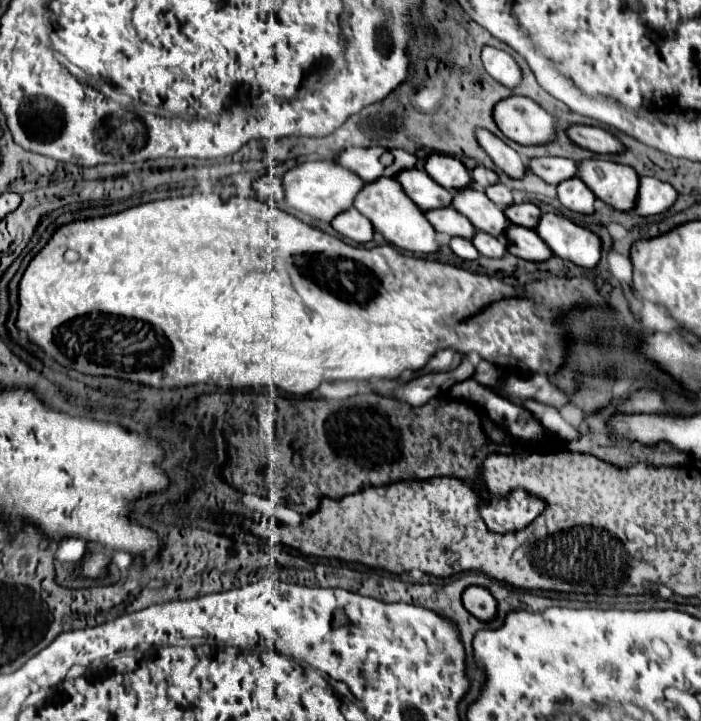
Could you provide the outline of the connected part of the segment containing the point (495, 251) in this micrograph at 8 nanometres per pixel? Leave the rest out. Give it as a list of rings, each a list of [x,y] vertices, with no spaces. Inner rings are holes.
[[[482,231],[476,233],[476,237],[472,239],[472,243],[478,249],[478,253],[484,255],[484,257],[500,259],[506,253],[506,243],[502,239],[496,239],[496,237],[492,237],[488,233],[482,233]]]

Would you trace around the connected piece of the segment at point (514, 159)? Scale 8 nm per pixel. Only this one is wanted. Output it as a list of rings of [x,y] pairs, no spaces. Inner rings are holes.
[[[478,129],[476,131],[476,139],[480,143],[480,147],[492,157],[492,161],[496,163],[496,167],[500,167],[506,175],[510,175],[512,179],[520,179],[526,173],[526,165],[520,159],[520,155],[508,147],[502,139],[498,139],[496,135],[492,135],[486,129]]]

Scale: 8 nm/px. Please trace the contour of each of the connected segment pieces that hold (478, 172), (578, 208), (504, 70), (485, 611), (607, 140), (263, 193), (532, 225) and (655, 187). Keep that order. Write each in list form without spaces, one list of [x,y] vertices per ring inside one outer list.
[[[476,167],[470,175],[472,175],[474,183],[476,183],[478,187],[482,187],[482,189],[498,183],[498,175],[496,175],[492,169],[486,169],[486,167]]]
[[[572,177],[568,181],[562,181],[558,185],[558,199],[560,203],[570,209],[570,211],[576,211],[576,213],[584,213],[584,215],[590,215],[594,213],[594,193],[584,185],[582,179],[578,177]]]
[[[484,47],[482,49],[482,61],[492,79],[496,79],[500,85],[514,89],[522,81],[522,71],[512,55],[506,51],[494,49],[494,47]]]
[[[468,587],[462,595],[464,607],[480,621],[492,621],[496,617],[496,599],[486,587]]]
[[[572,125],[568,129],[568,135],[572,141],[576,141],[580,147],[590,149],[600,155],[616,155],[624,153],[626,147],[618,141],[618,137],[610,131],[604,131],[600,127],[586,127],[586,125]]]
[[[264,175],[258,181],[254,181],[254,189],[258,193],[258,199],[264,201],[274,201],[274,203],[282,203],[284,201],[284,185],[282,179],[276,175]]]
[[[534,203],[510,205],[504,213],[506,213],[506,217],[508,217],[512,223],[516,223],[516,225],[520,225],[520,227],[528,227],[528,229],[536,229],[536,225],[538,225],[538,221],[540,221],[540,217],[542,217],[538,205],[534,205]]]
[[[640,177],[640,193],[638,193],[638,203],[634,211],[642,217],[660,215],[668,211],[676,199],[678,199],[678,193],[668,183],[656,177]]]

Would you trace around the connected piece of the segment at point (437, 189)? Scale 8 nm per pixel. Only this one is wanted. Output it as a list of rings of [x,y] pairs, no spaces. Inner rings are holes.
[[[408,169],[406,173],[398,173],[396,179],[404,187],[406,195],[422,211],[450,207],[450,201],[454,197],[454,193],[450,189],[440,187],[434,179],[430,179],[430,175],[424,169]],[[422,203],[428,203],[428,205],[422,205]]]

